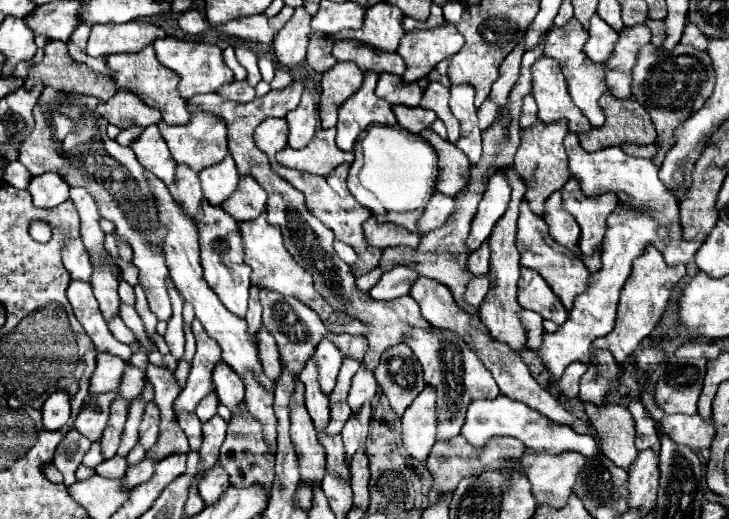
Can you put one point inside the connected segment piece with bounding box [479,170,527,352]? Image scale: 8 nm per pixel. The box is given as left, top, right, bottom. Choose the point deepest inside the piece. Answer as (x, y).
(499, 311)

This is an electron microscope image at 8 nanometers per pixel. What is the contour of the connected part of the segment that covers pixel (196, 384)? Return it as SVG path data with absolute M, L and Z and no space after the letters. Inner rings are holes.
M193 320L191 330L197 340L197 352L191 362L187 384L173 402L175 418L179 412L195 412L195 406L199 404L199 400L205 398L209 392L213 392L211 372L213 372L213 366L221 360L221 348L217 348L217 342L213 342L213 338L205 334L205 330L201 328L201 322Z

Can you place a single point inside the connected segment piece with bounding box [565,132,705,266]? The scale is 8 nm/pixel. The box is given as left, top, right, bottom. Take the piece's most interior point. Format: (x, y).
(635, 181)

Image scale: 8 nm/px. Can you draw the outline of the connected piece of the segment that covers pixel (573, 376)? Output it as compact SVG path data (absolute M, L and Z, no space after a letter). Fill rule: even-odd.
M573 362L565 368L565 372L559 380L559 386L567 398L575 398L579 394L579 378L585 374L587 368L589 368L589 364L585 364L585 362Z

